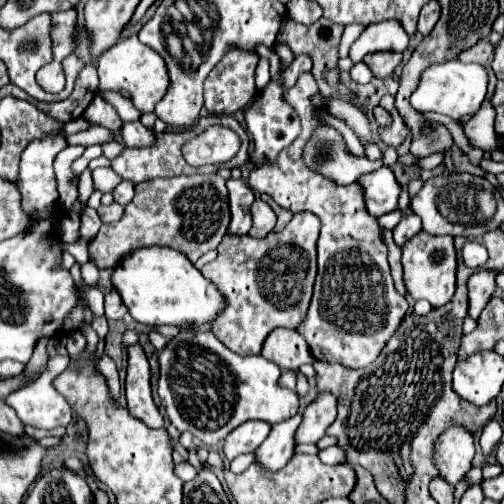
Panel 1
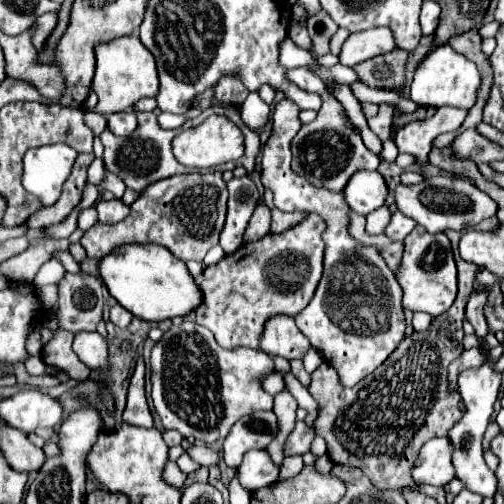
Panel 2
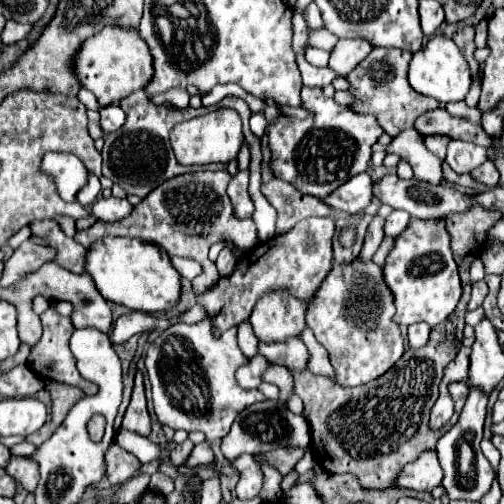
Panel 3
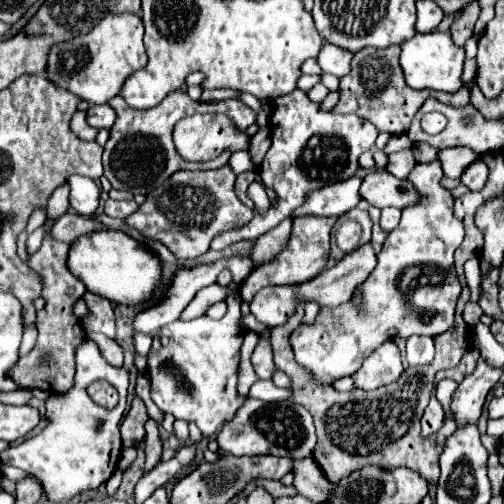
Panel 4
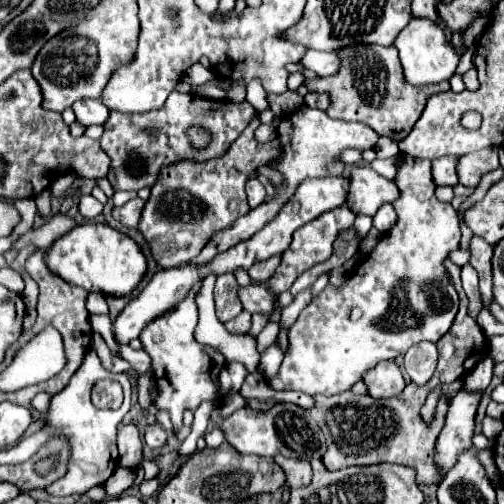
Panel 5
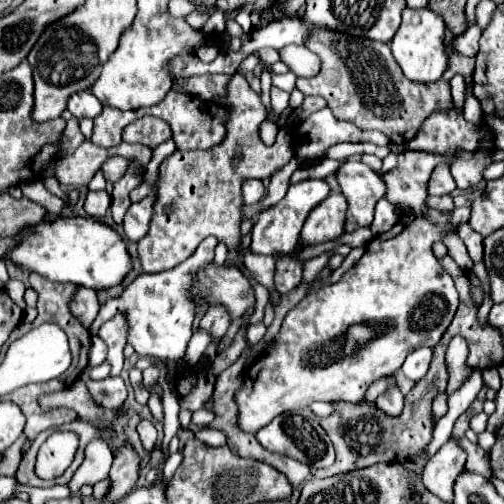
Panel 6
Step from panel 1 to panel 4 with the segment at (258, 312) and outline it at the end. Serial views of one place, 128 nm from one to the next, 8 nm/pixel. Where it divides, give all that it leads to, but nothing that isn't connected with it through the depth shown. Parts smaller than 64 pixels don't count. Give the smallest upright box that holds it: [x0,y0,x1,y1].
[240,216,336,302]

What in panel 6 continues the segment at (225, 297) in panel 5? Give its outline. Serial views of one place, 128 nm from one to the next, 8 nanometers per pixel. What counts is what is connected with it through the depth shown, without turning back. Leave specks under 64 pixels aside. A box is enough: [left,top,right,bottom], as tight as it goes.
[200,304,230,336]

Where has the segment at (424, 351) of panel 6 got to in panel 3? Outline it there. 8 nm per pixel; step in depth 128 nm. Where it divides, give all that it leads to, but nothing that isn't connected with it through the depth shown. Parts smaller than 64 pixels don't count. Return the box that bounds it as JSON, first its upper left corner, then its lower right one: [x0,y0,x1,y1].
[408,322,430,350]

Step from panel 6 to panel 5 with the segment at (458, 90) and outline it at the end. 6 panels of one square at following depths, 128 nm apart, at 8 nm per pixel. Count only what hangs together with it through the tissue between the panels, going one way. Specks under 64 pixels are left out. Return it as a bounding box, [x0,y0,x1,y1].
[455,48,474,75]

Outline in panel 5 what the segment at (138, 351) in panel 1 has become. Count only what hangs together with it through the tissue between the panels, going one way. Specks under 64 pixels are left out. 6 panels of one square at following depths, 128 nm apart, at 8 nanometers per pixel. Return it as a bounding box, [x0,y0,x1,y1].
[118,424,144,466]

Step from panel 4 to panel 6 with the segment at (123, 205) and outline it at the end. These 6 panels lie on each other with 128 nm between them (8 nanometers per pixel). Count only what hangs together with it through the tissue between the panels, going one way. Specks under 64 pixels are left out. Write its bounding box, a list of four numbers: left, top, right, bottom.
[122,196,154,242]

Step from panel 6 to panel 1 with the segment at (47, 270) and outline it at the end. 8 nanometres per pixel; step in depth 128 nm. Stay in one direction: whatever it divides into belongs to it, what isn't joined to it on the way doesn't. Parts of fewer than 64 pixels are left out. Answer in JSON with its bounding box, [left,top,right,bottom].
[114,246,224,326]

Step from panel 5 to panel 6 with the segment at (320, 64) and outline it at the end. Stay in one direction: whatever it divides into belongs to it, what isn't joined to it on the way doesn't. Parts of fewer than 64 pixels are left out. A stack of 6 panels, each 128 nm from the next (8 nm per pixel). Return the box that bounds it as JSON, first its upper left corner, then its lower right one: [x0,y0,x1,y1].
[280,44,320,78]

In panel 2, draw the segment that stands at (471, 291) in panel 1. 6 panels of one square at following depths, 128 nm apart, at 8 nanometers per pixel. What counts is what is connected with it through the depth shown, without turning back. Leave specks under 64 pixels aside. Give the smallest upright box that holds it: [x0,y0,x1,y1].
[466,288,488,338]

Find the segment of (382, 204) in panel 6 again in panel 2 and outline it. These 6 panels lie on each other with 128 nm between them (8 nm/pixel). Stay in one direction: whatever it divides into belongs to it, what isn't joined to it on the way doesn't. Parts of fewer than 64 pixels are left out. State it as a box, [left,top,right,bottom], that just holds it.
[386,212,416,240]

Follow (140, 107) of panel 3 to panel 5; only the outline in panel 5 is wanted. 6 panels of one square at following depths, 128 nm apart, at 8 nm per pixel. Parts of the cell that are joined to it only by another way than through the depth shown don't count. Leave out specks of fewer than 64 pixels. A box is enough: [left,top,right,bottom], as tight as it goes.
[102,92,258,190]

